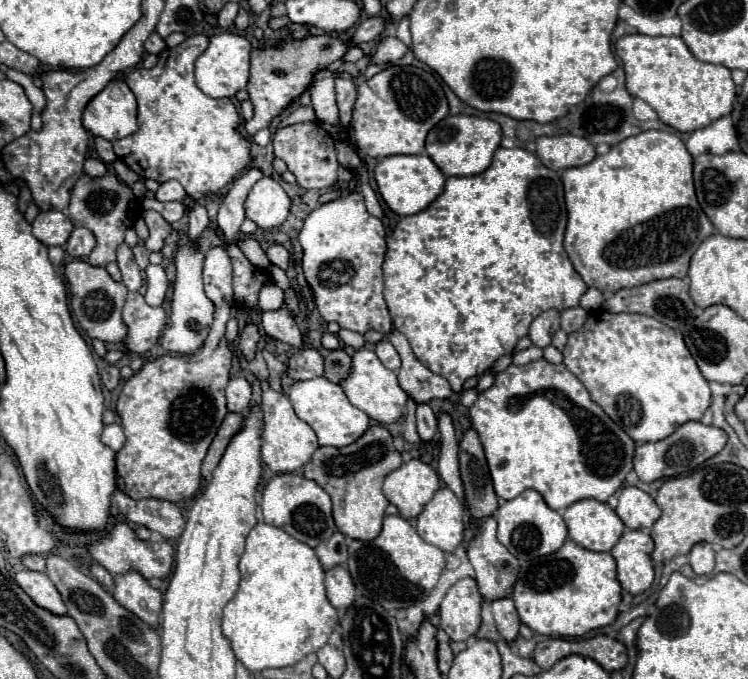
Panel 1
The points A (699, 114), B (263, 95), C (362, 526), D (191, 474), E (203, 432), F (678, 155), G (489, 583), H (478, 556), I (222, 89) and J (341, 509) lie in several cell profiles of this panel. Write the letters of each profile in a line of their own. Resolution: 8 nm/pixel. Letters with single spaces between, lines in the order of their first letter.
A
B
C J
D E
F
G H
I

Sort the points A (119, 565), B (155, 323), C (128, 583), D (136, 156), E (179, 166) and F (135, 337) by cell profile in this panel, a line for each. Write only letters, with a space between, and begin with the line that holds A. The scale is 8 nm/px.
A
B F
C
D E

